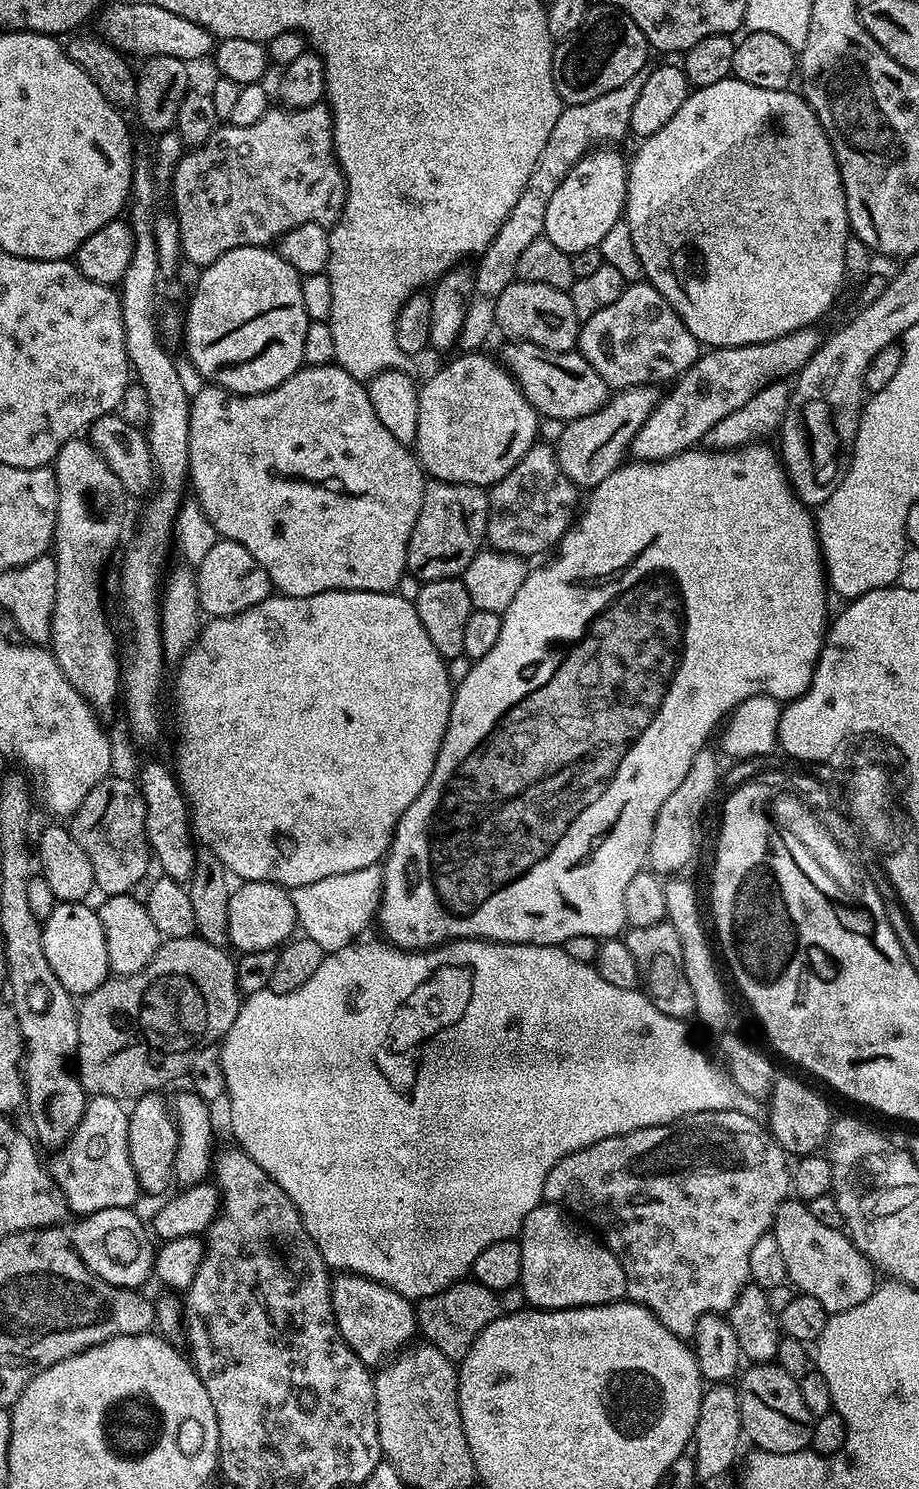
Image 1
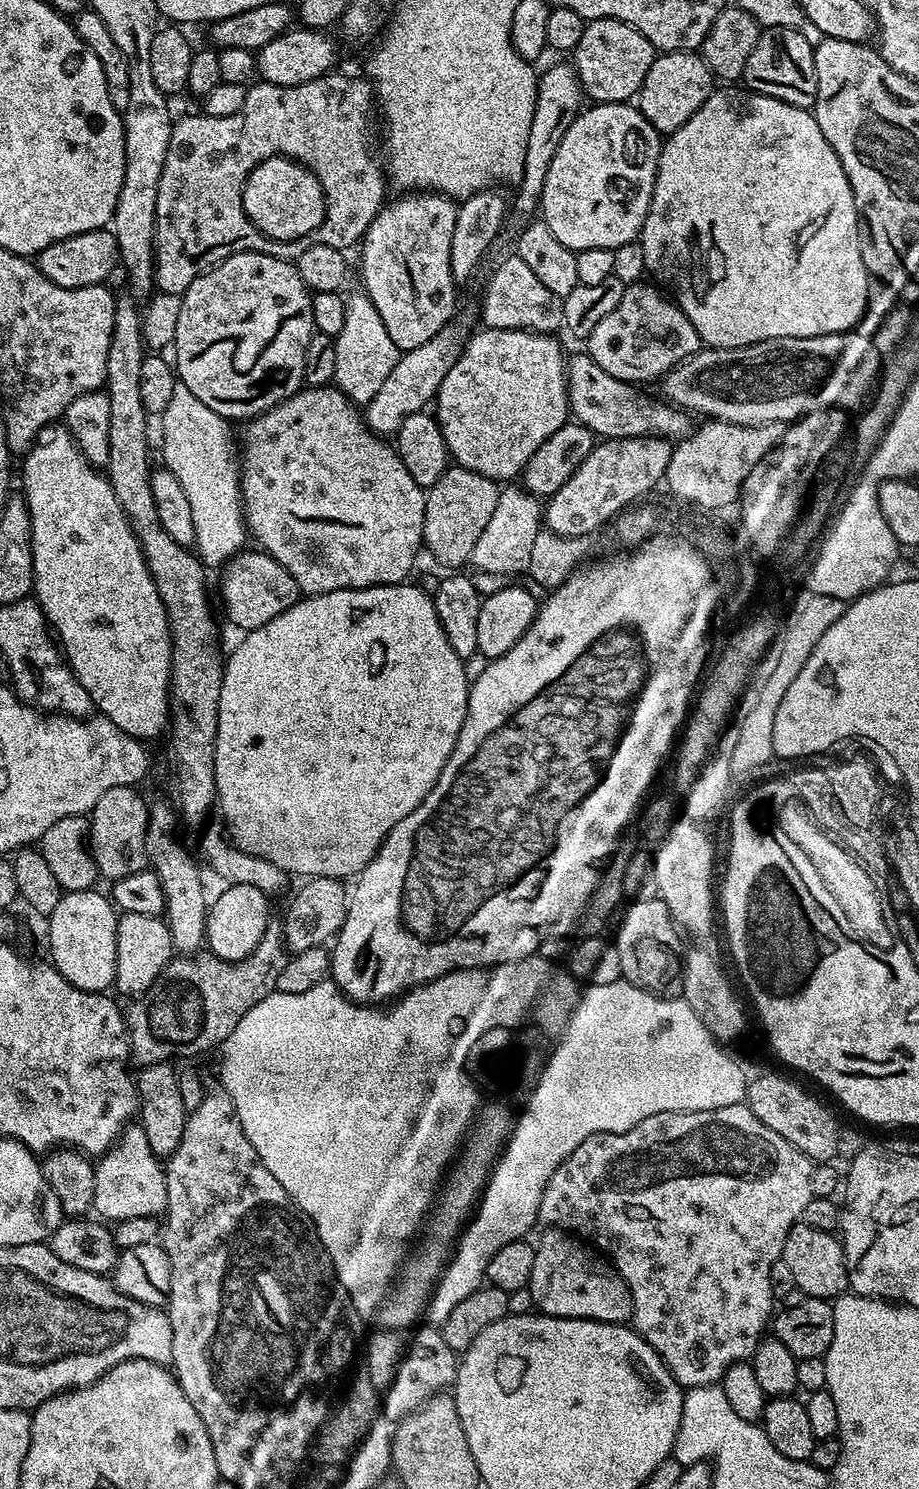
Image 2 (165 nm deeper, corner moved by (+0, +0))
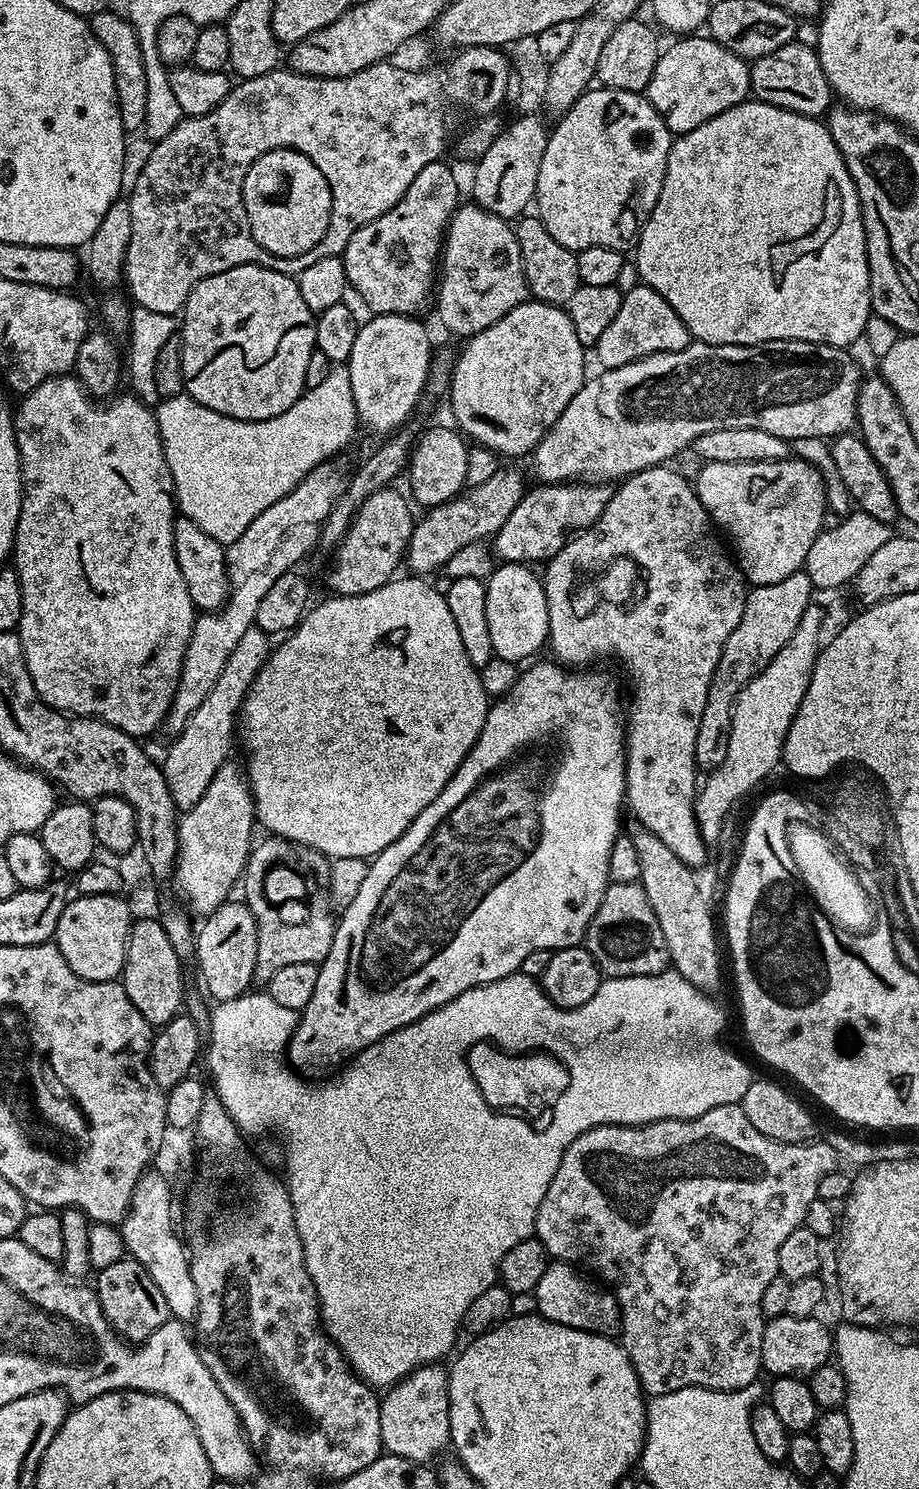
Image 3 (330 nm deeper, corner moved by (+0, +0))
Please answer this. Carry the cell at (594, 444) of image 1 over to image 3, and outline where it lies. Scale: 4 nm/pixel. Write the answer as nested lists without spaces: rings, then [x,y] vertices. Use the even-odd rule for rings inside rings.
[[[502,466],[486,482],[471,485],[460,493],[455,500],[447,504],[439,504],[437,508],[429,508],[424,517],[417,519],[412,525],[412,537],[406,553],[406,568],[412,574],[436,574],[443,569],[448,559],[453,558],[458,550],[471,544],[479,544],[495,537],[496,531],[510,518],[514,506],[523,498],[526,491],[524,476],[516,468]]]

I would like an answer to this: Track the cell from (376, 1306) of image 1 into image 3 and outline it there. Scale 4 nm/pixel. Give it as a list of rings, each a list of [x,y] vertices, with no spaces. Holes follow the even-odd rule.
[[[439,1363],[425,1364],[404,1377],[381,1397],[383,1451],[401,1456],[413,1464],[427,1465],[450,1444],[448,1371]]]

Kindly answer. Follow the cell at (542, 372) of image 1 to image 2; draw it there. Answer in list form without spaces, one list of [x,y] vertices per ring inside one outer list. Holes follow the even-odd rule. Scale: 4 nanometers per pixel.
[[[581,354],[581,356],[574,357],[573,360],[571,357],[567,361],[566,367],[568,369],[568,407],[571,415],[584,427],[592,429],[597,437],[625,440],[631,436],[662,436],[665,440],[679,442],[692,435],[694,431],[693,417],[685,409],[678,408],[663,398],[655,400],[654,397],[640,392],[644,390],[641,390],[637,385],[629,384],[627,380],[619,380],[606,374],[606,370],[602,370],[602,366],[598,366],[598,362],[594,362],[591,356]]]

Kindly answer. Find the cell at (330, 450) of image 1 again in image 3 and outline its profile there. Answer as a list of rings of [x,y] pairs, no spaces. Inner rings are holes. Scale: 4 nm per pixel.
[[[392,486],[379,488],[356,511],[344,541],[335,549],[336,557],[328,572],[328,584],[335,595],[361,596],[370,590],[378,590],[378,586],[397,575],[396,567],[399,564],[401,567],[412,537],[414,515],[408,509],[409,501],[404,501],[394,489]]]

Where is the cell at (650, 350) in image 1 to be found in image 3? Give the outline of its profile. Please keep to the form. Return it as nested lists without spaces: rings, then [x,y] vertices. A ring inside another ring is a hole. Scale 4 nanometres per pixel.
[[[641,282],[634,290],[623,293],[622,306],[614,317],[614,322],[610,322],[602,338],[598,338],[594,355],[601,360],[604,368],[617,368],[659,352],[677,352],[689,342],[688,328],[682,318],[674,314],[674,306],[670,306],[670,302],[662,298],[662,294]]]

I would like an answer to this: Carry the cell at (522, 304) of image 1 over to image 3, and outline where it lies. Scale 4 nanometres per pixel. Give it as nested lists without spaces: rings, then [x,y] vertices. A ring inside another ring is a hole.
[[[475,203],[457,207],[456,212],[448,222],[444,234],[442,249],[442,267],[438,272],[438,283],[434,288],[434,308],[436,316],[456,336],[471,338],[477,336],[482,330],[494,326],[510,310],[525,303],[530,293],[528,283],[522,270],[522,254],[518,250],[516,229],[509,221],[501,216],[495,216],[485,210],[477,208]]]

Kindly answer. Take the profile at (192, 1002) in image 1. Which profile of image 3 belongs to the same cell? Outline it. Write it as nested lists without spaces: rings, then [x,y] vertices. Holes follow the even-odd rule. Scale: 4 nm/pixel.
[[[264,839],[268,840],[261,844],[259,841],[249,851],[242,877],[243,899],[258,924],[256,980],[260,982],[274,978],[282,966],[297,962],[319,964],[330,950],[337,925],[329,903],[329,857],[290,840]]]

